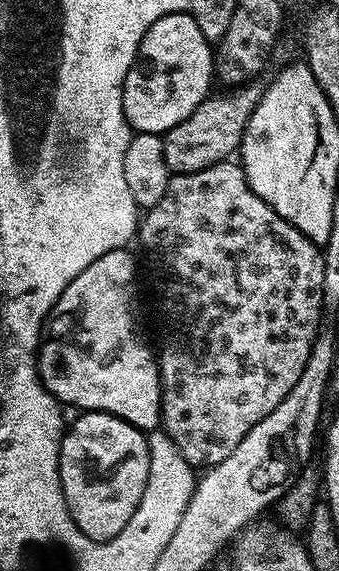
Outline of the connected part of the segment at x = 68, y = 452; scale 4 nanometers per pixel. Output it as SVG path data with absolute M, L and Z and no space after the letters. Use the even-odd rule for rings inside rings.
M82 411L61 437L61 489L67 510L83 534L111 541L131 522L149 481L146 433L109 412Z

